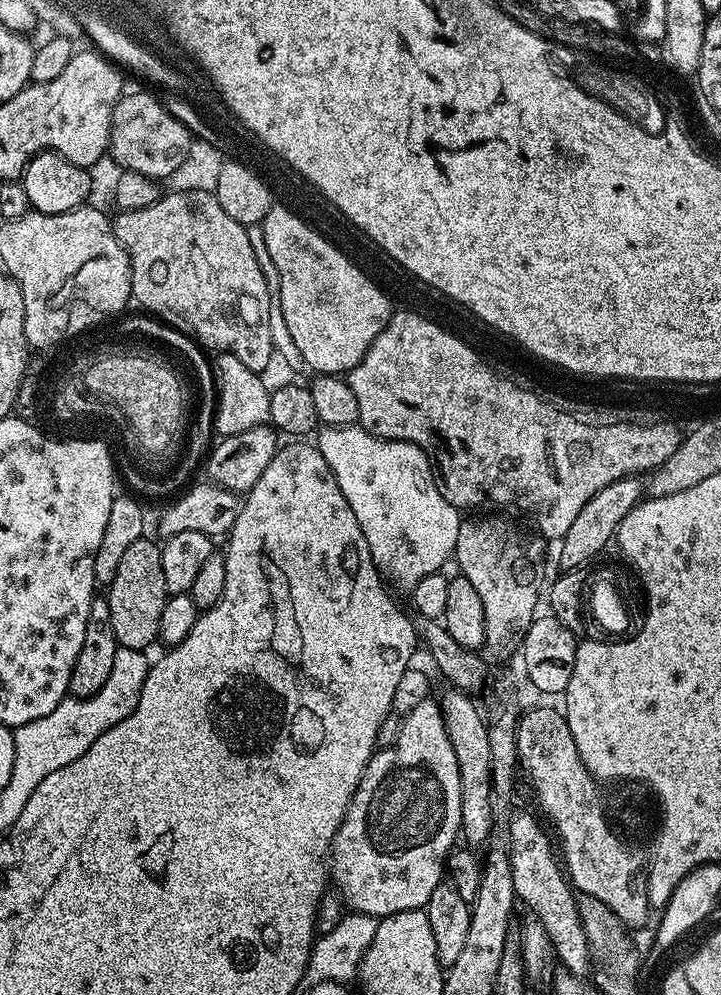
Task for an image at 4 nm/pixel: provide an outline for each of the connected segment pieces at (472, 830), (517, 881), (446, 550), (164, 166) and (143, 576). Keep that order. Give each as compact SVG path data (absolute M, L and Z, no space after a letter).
M449 687L448 692L438 696L440 713L446 726L446 736L450 738L450 746L454 746L454 758L458 758L458 778L460 779L460 797L462 798L462 814L460 815L460 827L462 836L469 845L477 846L492 832L494 817L492 814L492 763L490 762L490 734L486 723L485 713L481 705L476 704L471 695L460 692L457 688Z
M513 811L508 822L506 847L517 901L530 908L535 919L543 925L552 943L555 959L564 963L563 969L573 976L587 977L587 972L589 975L594 965L586 942L586 930L582 930L582 918L578 914L578 896L554 851L553 837L528 812Z
M324 426L319 436L322 458L354 510L381 573L391 583L410 590L428 574L441 571L443 564L453 559L462 512L443 496L428 455L408 440L384 440L359 426Z
M130 92L121 95L120 101L114 106L112 129L108 139L110 156L121 164L121 169L146 174L157 182L163 181L174 174L174 170L185 161L194 136L186 125L168 112L159 95Z
M141 538L134 542L122 557L122 562L118 565L118 570L112 584L107 585L106 599L110 618L108 625L114 630L116 643L122 648L139 648L147 650L152 643L157 643L160 634L160 623L162 622L162 610L166 606L170 595L166 586L166 574L162 574L162 554L160 553L161 545L155 544L148 538Z

